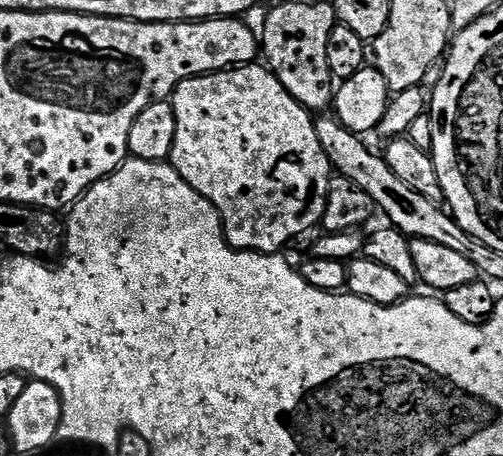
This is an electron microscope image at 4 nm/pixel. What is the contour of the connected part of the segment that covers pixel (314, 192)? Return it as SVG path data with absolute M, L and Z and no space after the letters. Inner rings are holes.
M251 64L189 78L174 88L172 105L176 112L176 140L169 165L220 212L226 242L233 250L278 254L293 238L321 223L330 195L329 158L320 148L311 111L290 95L269 68Z

